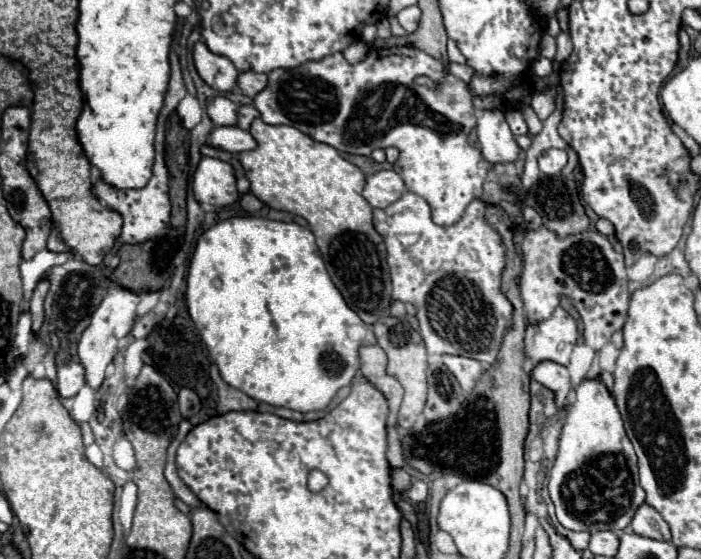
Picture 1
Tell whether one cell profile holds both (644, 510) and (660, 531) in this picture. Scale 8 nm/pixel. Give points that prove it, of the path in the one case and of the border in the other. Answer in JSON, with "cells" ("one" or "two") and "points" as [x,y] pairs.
{"cells":"one","points":[[657,518]]}

